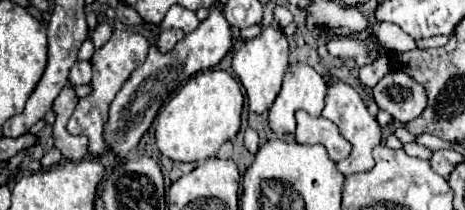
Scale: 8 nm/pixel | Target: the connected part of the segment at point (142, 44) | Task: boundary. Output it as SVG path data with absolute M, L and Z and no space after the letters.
M123 29L113 31L111 41L105 47L95 51L95 55L91 59L93 61L93 81L91 81L93 93L89 97L79 99L79 103L67 123L67 131L71 135L87 135L89 137L89 153L91 155L101 155L107 151L101 135L103 135L103 123L107 121L109 103L113 101L113 97L121 89L121 85L129 79L129 75L145 61L147 51L149 51L149 41L143 35L133 33L133 31L123 31Z

